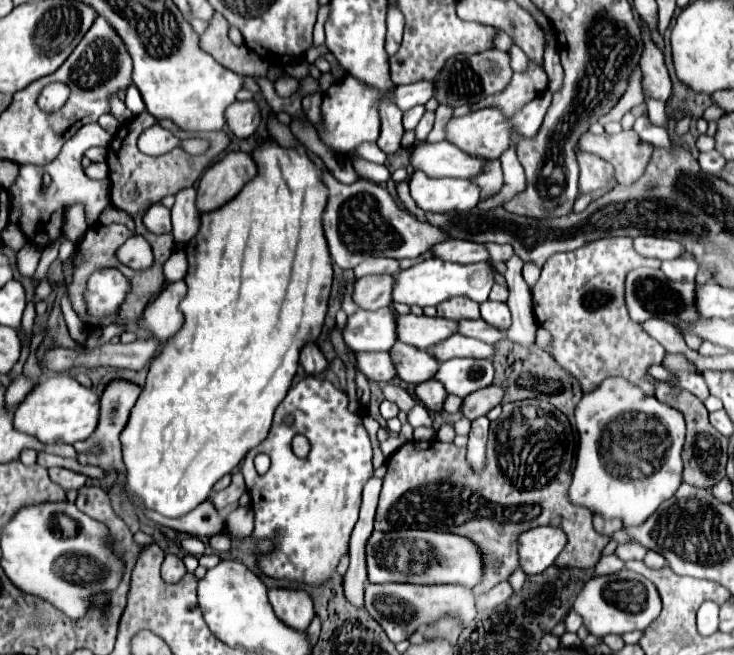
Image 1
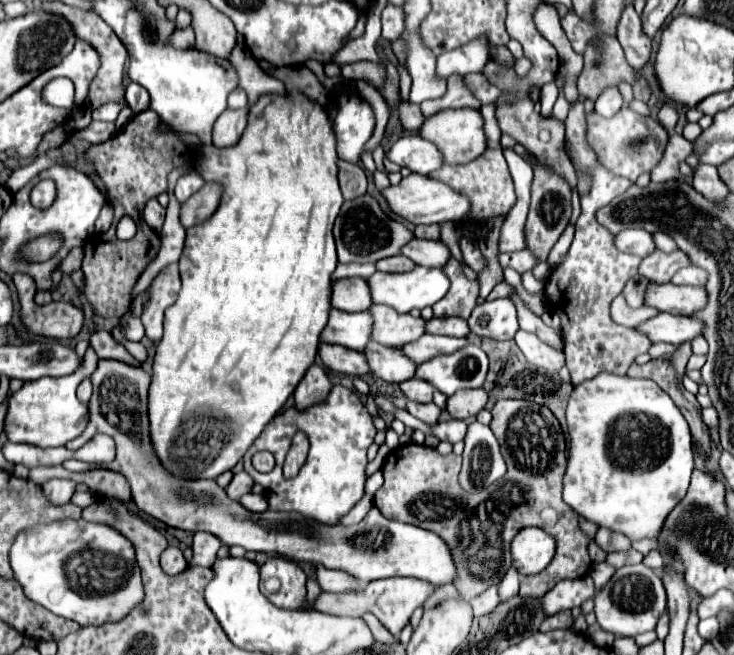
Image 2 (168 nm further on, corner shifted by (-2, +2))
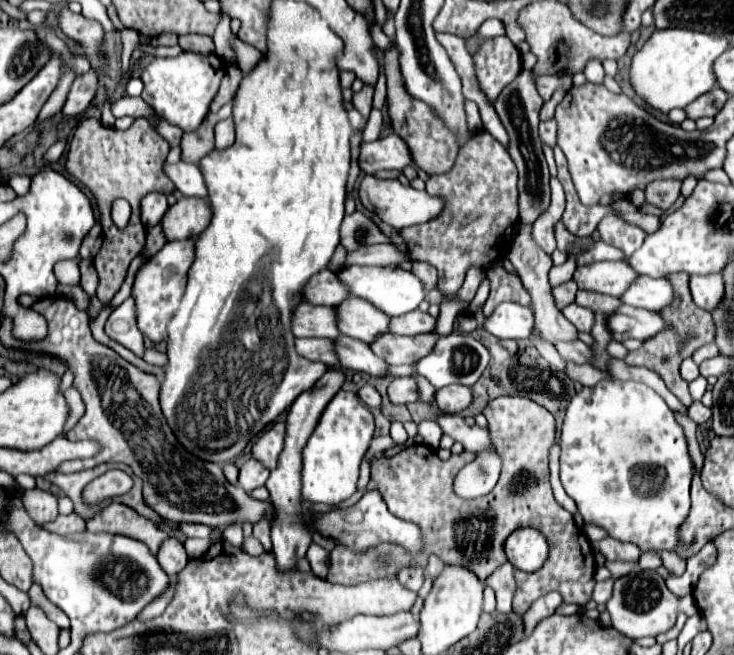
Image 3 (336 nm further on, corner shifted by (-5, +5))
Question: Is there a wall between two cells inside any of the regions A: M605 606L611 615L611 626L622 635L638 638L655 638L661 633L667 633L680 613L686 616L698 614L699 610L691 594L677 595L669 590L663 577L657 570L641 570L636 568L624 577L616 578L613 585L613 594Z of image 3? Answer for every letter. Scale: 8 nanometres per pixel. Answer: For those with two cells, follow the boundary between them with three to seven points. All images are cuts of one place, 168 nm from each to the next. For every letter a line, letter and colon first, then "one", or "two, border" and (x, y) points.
A: one

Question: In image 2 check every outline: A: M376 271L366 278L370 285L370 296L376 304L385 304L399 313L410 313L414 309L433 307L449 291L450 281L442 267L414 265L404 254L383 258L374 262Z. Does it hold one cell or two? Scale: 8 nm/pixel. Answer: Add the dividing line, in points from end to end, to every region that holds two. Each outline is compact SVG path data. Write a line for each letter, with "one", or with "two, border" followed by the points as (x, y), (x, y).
A: two, border (414, 266), (402, 272), (376, 271)

